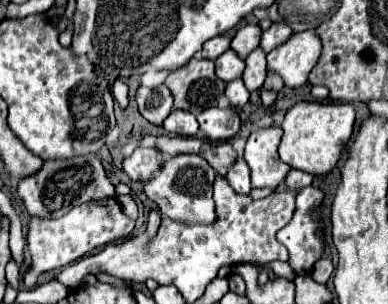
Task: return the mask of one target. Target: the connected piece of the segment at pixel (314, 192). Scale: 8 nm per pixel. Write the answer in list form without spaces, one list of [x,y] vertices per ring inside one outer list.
[[[315,187],[297,191],[297,209],[287,227],[277,233],[277,239],[289,249],[289,263],[297,275],[309,275],[313,265],[323,257],[323,239],[317,233],[311,207],[323,201],[323,193]]]

